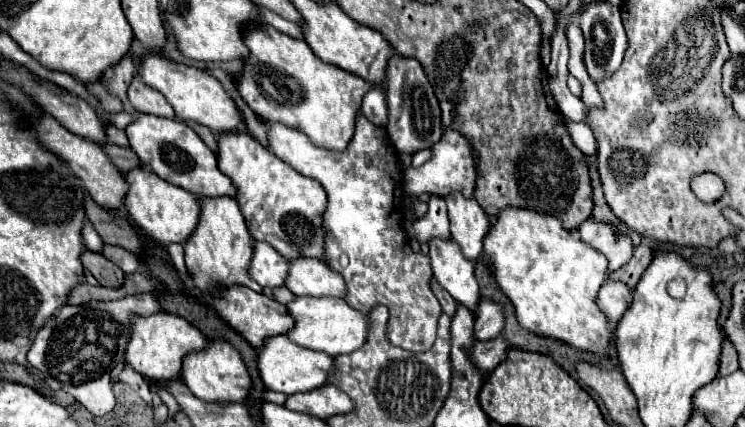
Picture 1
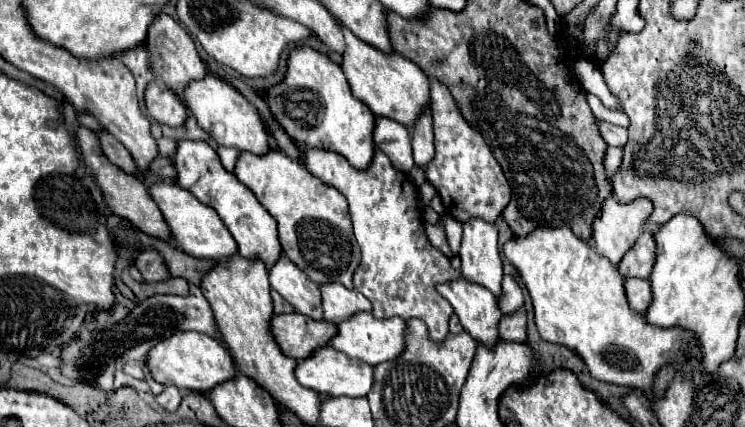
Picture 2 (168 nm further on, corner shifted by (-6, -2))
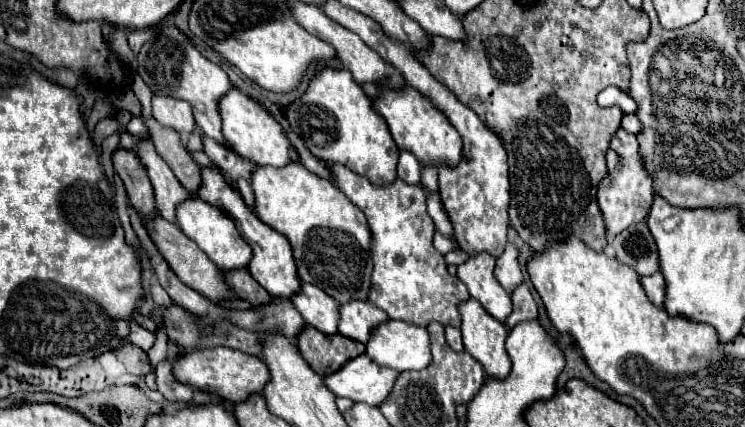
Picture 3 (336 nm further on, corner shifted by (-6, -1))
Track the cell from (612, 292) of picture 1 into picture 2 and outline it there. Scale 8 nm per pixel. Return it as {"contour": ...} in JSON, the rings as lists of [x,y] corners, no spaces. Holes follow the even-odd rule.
{"contour":[[[633,277],[633,279],[625,281],[625,289],[627,289],[629,305],[635,307],[635,311],[643,315],[649,309],[651,299],[653,299],[653,295],[651,295],[651,281]]]}

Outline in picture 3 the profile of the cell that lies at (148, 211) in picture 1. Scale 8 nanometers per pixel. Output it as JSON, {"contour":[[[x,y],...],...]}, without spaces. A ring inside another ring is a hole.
{"contour":[[[189,196],[185,202],[181,202],[175,212],[177,226],[209,256],[211,262],[217,264],[219,270],[235,270],[247,266],[247,262],[251,260],[251,248],[247,246],[247,242],[243,242],[233,220],[225,212],[195,196]]]}

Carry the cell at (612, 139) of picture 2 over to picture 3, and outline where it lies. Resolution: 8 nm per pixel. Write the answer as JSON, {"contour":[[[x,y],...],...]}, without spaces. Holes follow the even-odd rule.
{"contour":[[[619,128],[613,142],[611,142],[611,148],[623,158],[623,166],[619,166],[615,172],[607,174],[607,178],[599,184],[599,194],[597,194],[599,208],[603,212],[603,224],[605,224],[609,240],[613,240],[617,234],[627,230],[629,226],[643,222],[647,218],[653,198],[655,198],[651,178],[647,176],[647,172],[641,166],[635,134],[629,134],[623,128]]]}

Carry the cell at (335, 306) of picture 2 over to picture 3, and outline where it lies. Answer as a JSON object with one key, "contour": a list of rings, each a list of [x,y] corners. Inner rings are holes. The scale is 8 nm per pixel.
{"contour":[[[349,300],[339,304],[339,332],[347,338],[355,338],[365,344],[377,322],[387,322],[387,314],[371,302]]]}

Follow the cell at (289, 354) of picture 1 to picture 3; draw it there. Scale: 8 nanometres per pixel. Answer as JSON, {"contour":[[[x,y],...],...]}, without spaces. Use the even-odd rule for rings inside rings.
{"contour":[[[365,354],[349,358],[339,370],[323,376],[323,384],[335,394],[353,402],[367,402],[379,406],[389,394],[397,370],[371,362]]]}

